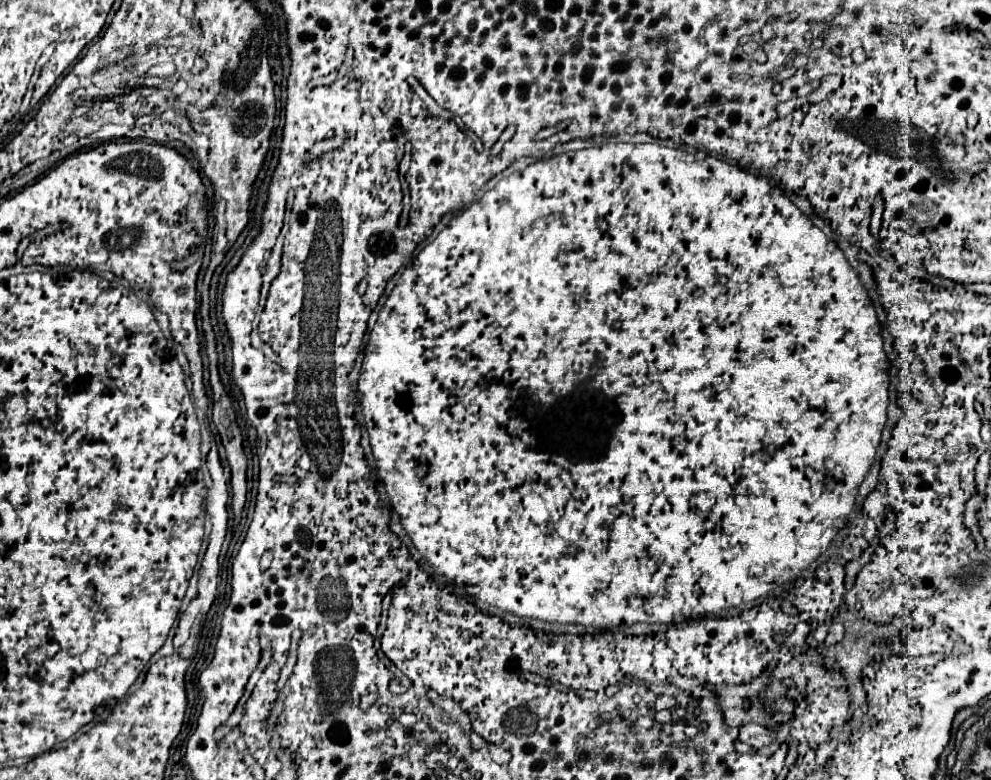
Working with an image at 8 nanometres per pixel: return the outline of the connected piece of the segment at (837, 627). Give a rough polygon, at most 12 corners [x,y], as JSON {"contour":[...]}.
{"contour":[[832,623],[824,645],[842,643],[846,632],[844,623]]}

